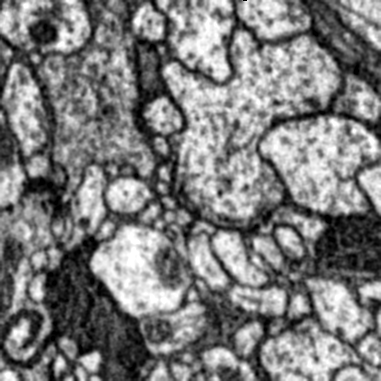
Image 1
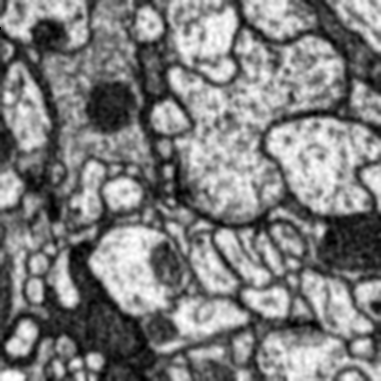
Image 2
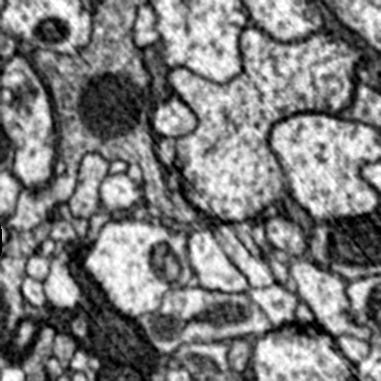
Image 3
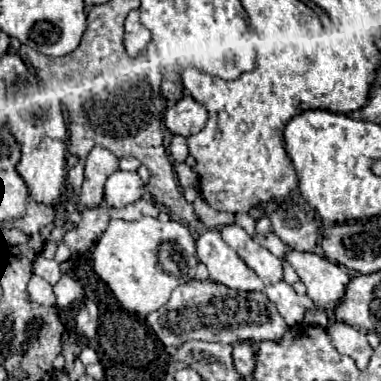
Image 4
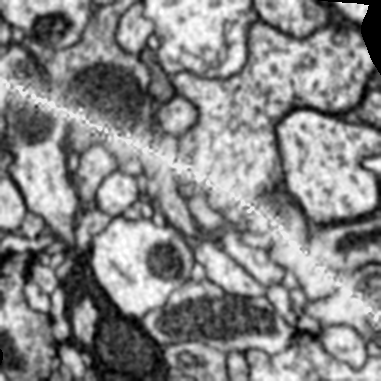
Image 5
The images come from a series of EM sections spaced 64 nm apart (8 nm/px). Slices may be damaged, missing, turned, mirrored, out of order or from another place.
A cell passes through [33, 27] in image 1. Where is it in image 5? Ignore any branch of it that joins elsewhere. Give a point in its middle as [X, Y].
[52, 8]

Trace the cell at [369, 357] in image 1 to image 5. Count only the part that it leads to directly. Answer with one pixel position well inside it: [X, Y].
[339, 341]

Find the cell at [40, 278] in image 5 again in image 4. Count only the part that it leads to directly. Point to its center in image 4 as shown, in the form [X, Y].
[49, 269]

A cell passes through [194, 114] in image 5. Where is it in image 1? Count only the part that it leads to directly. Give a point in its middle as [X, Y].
[161, 116]

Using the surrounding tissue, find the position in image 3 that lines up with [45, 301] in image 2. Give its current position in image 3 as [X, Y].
[45, 301]

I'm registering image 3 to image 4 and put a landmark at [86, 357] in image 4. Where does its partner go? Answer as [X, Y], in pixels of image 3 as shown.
[78, 359]

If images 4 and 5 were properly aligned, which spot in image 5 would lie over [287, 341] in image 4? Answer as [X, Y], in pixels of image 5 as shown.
[284, 346]

